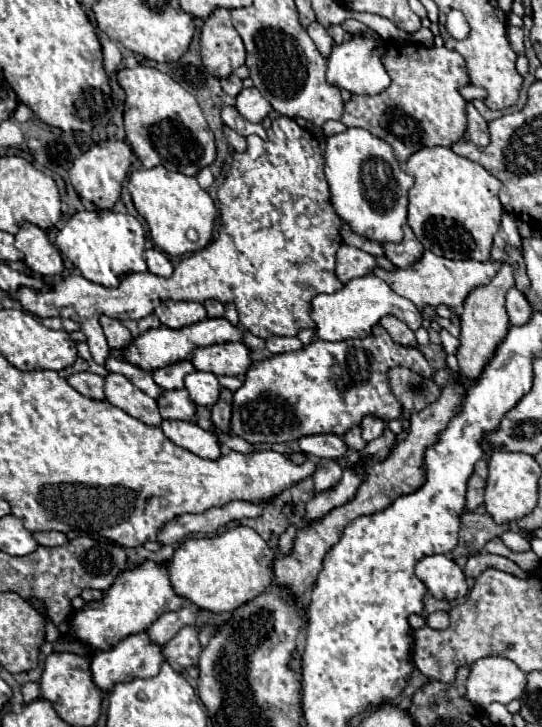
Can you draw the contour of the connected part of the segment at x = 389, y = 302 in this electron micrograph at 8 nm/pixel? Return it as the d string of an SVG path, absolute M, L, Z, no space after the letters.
M376 275L356 277L348 281L338 293L318 295L312 301L312 319L316 321L316 333L324 341L346 341L366 337L370 335L372 327L376 327L380 319L386 315L398 317L412 331L416 331L422 325L422 313L418 311L418 307L406 297L394 293L392 287L384 279L378 279Z

